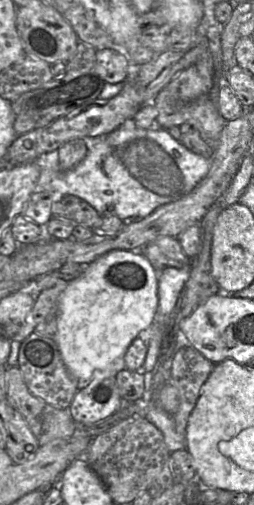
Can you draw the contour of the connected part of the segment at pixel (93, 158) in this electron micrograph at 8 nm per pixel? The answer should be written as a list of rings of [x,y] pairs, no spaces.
[[[133,119],[127,120],[113,132],[89,139],[85,158],[73,169],[62,170],[58,151],[44,153],[34,161],[39,167],[39,178],[35,192],[49,191],[56,196],[73,195],[85,200],[100,215],[113,214],[121,220],[130,217],[144,218],[158,207],[178,201],[188,195],[208,174],[212,159],[189,151],[174,139],[167,130],[138,128]]]

